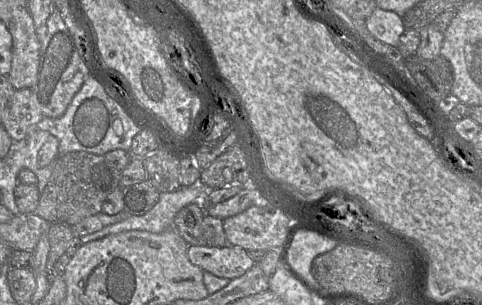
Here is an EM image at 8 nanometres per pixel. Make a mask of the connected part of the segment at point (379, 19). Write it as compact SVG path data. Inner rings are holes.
M378 7L366 19L366 27L376 39L394 47L399 46L400 36L405 31L400 15Z

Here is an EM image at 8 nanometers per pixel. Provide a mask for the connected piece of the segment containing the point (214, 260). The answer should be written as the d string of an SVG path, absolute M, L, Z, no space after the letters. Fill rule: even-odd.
M189 245L187 255L191 263L203 271L228 279L242 276L255 264L247 251L240 246Z

